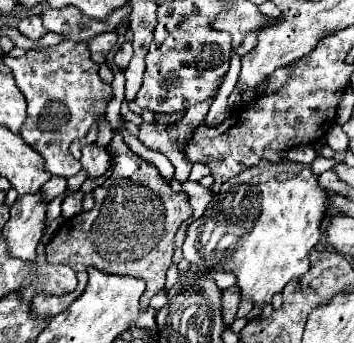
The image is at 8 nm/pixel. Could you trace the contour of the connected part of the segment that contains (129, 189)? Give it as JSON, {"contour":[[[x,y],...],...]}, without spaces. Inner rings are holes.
{"contour":[[[119,132],[113,134],[111,144],[117,154],[115,166],[105,184],[93,190],[93,196],[97,198],[95,208],[65,220],[55,232],[53,240],[47,244],[47,262],[71,266],[79,278],[77,290],[67,296],[35,296],[31,300],[33,316],[55,316],[67,310],[67,306],[85,290],[89,266],[107,274],[143,278],[147,288],[141,296],[141,308],[147,308],[151,296],[165,286],[165,272],[173,258],[173,238],[179,226],[193,214],[189,198],[185,192],[173,192],[153,164],[135,156],[125,146]]]}

